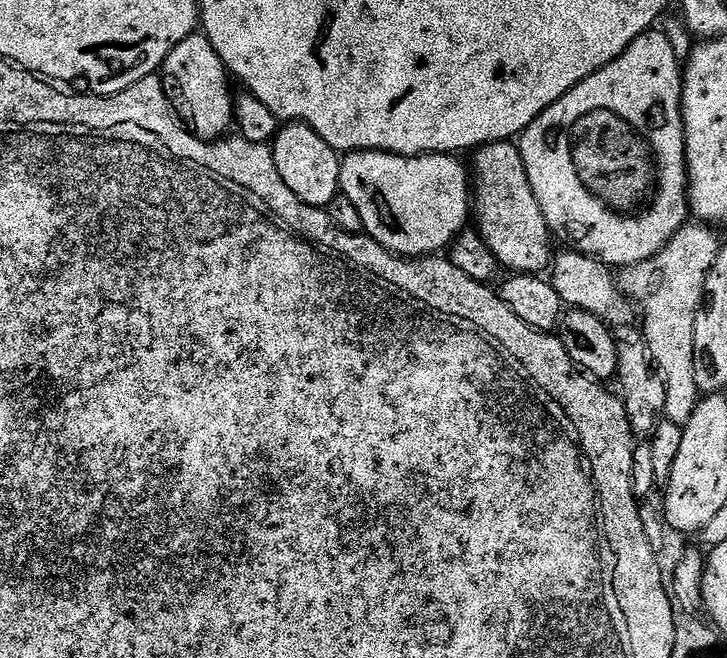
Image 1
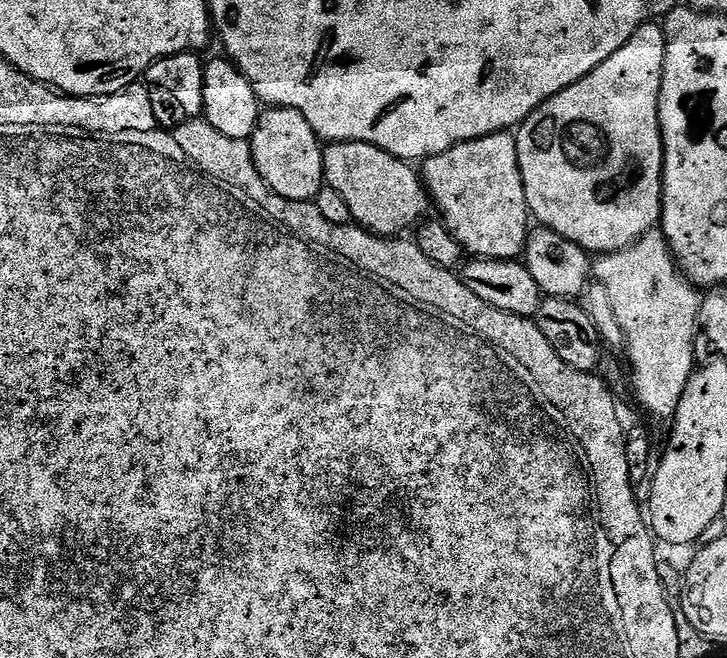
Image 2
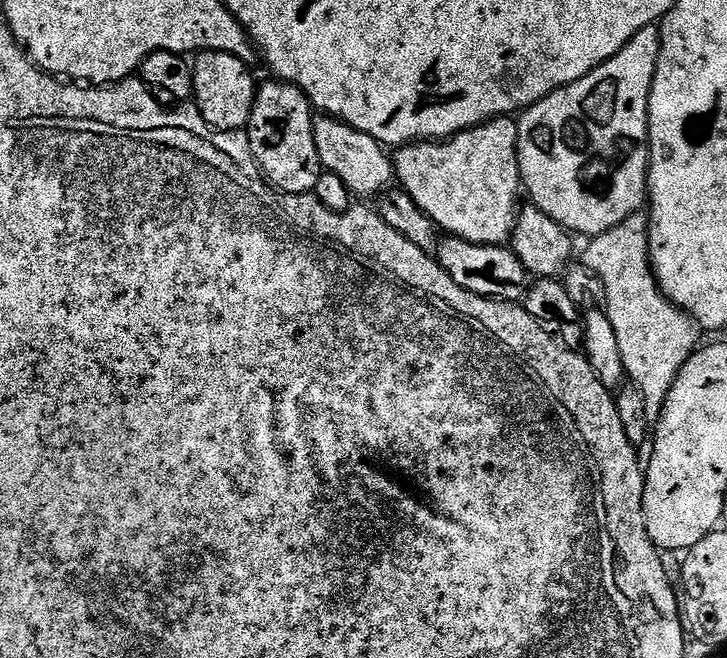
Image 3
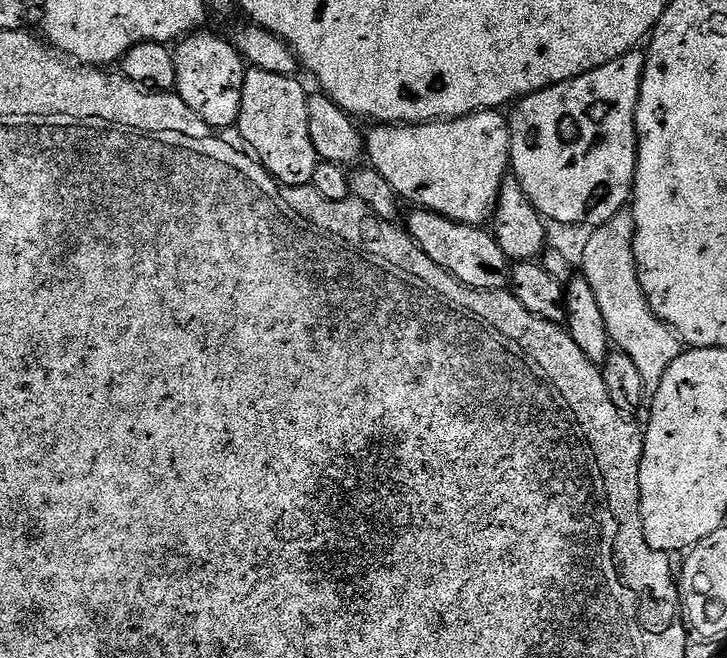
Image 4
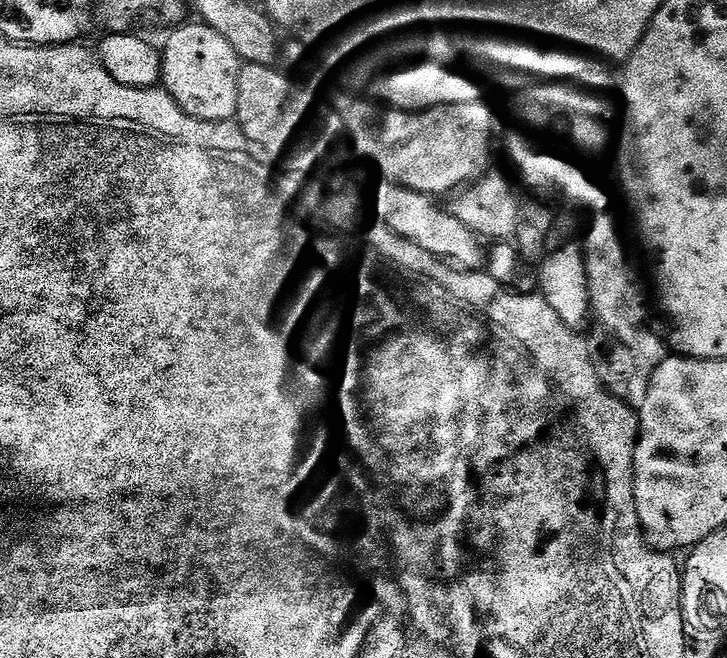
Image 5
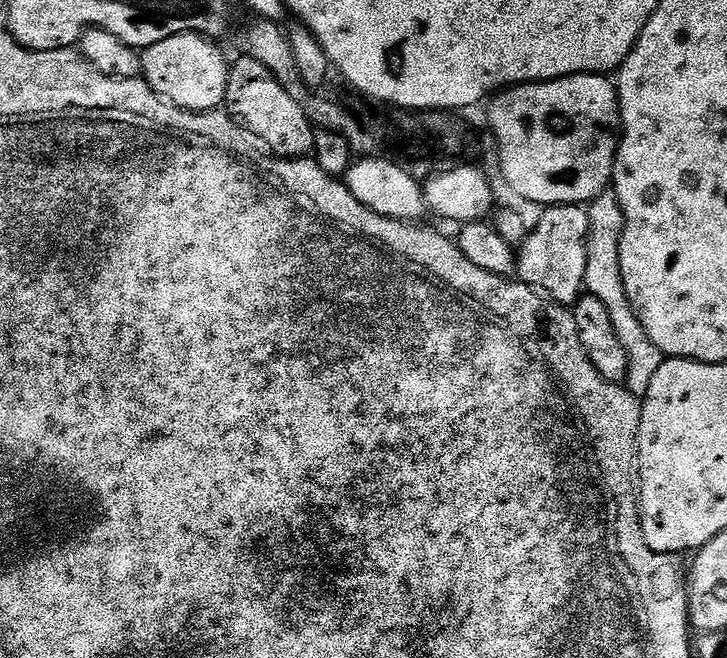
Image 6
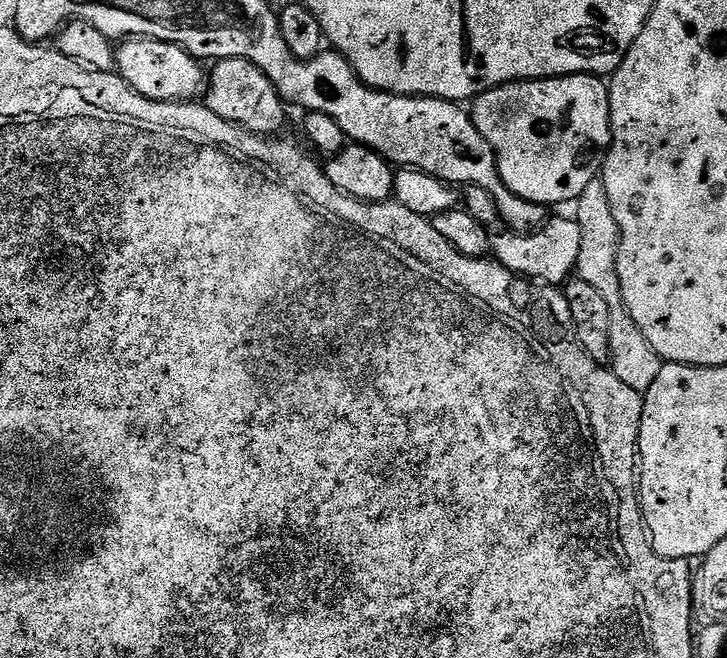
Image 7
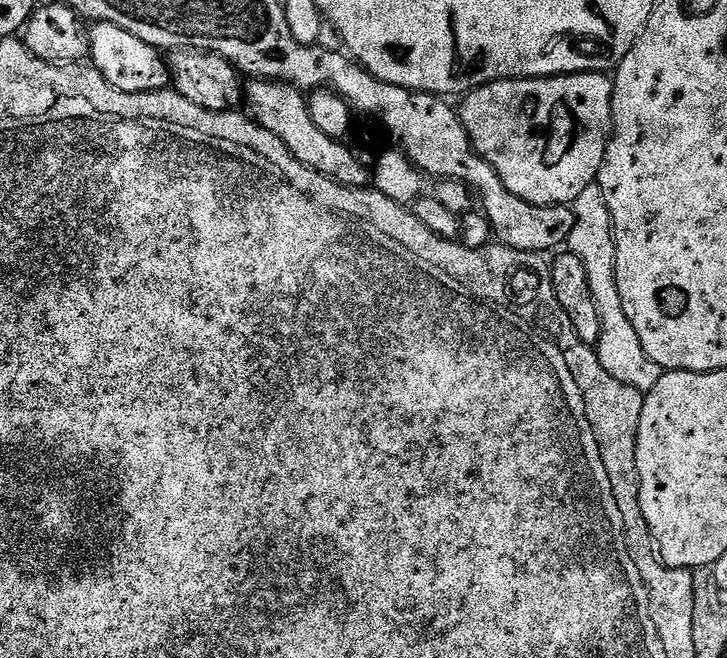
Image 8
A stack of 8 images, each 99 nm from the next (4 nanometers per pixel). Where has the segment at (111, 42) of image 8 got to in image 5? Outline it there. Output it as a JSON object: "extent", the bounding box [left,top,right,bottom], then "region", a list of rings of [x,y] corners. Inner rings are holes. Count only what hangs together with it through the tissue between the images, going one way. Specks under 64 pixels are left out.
{"extent":[160,22,242,122],"region":[[[185,22],[167,33],[168,41],[162,44],[160,58],[160,84],[186,115],[210,122],[231,121],[238,106],[238,74],[242,61],[238,54],[234,54],[234,46],[230,46],[230,42],[226,42],[226,38],[218,34],[218,30],[203,22],[195,23]]]}

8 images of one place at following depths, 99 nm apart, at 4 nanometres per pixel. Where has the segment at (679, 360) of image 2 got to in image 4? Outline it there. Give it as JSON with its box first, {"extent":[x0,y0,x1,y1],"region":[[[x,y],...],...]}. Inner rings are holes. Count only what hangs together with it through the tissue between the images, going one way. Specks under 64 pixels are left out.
{"extent":[580,207,682,402],"region":[[[631,207],[623,208],[610,222],[600,224],[587,233],[584,253],[580,260],[584,263],[582,276],[594,290],[599,309],[605,319],[608,339],[619,351],[630,354],[638,366],[644,383],[644,399],[651,402],[658,394],[658,386],[670,370],[670,362],[678,358],[682,351],[682,341],[676,331],[663,324],[653,314],[646,302],[646,294],[638,282],[638,270],[634,258],[634,214]]]}

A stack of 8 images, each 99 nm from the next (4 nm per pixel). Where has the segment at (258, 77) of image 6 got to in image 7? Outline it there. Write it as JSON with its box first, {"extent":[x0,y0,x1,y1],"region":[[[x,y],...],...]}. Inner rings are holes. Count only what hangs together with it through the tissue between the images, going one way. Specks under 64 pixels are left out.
{"extent":[206,58,289,137],"region":[[[242,58],[217,60],[211,65],[206,80],[206,106],[218,114],[218,118],[245,128],[247,132],[255,132],[257,136],[275,137],[288,124],[289,109],[270,78],[266,78],[258,66]]]}

